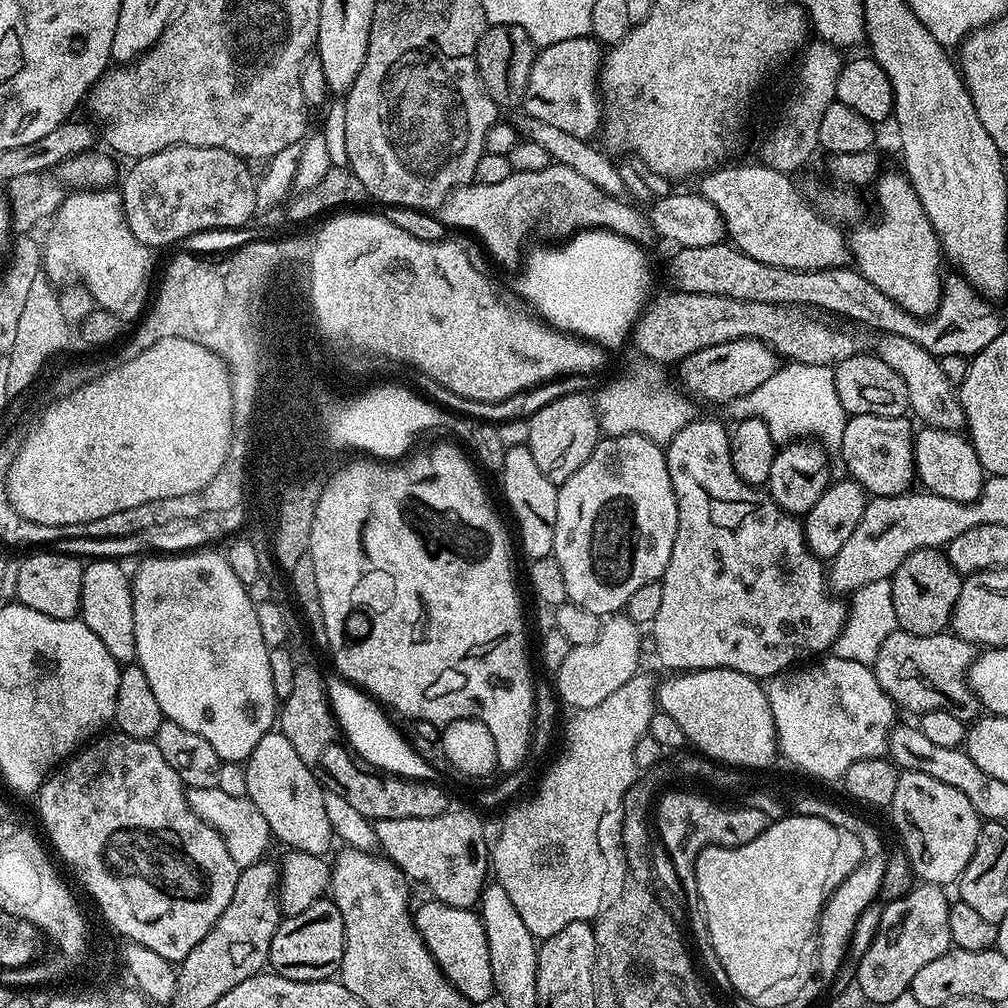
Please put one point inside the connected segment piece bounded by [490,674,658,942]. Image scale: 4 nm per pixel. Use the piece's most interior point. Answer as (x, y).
(560, 857)

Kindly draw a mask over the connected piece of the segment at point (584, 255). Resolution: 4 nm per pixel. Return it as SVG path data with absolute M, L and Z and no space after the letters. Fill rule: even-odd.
M583 229L560 246L540 246L525 255L517 292L532 303L536 313L551 328L611 350L627 345L635 323L640 319L652 286L650 262L637 241L604 229Z

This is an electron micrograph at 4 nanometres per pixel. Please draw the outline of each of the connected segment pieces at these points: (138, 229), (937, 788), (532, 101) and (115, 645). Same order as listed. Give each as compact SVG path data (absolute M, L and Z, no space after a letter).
M176 145L172 148L159 151L158 154L139 157L133 164L135 165L129 170L124 180L124 184L122 180L120 186L124 208L124 219L129 225L130 230L133 232L133 236L137 238L140 243L153 250L159 250L159 248L170 246L174 243L177 245L190 237L190 235L205 230L218 230L222 228L241 229L242 227L245 227L248 224L246 222L259 211L256 190L257 181L255 173L252 174L249 168L251 165L243 157L231 154L230 151L222 150L220 147L186 147L184 145Z
M901 771L898 786L894 786L891 812L892 824L900 835L899 847L907 854L915 879L926 884L955 885L974 854L974 846L978 846L982 827L982 817L976 813L974 806L970 806L970 798L966 798L962 790L954 790L954 786L946 786L946 782L930 778L930 774Z
M592 36L566 38L566 42L554 42L540 48L530 72L530 82L526 84L526 94L522 105L529 116L558 126L574 138L591 141L592 135L599 133L604 119L604 106L600 94L600 66L605 53L595 44Z
M96 560L93 564L90 562L84 564L84 574L82 576L82 602L80 603L79 619L90 630L94 630L94 635L97 636L98 642L102 642L102 646L106 646L106 650L110 650L110 654L116 659L116 663L123 666L131 664L136 660L136 623L134 622L134 602L132 601L132 580L124 573L124 568L120 564L115 564L112 560Z

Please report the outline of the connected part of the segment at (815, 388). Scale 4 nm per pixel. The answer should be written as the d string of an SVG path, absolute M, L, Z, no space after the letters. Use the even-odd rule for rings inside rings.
M795 362L785 363L770 382L758 386L749 396L733 400L730 411L736 418L758 416L770 426L770 434L780 446L797 438L812 437L829 449L839 449L848 421L842 402L838 402L838 390L834 390L833 369Z

